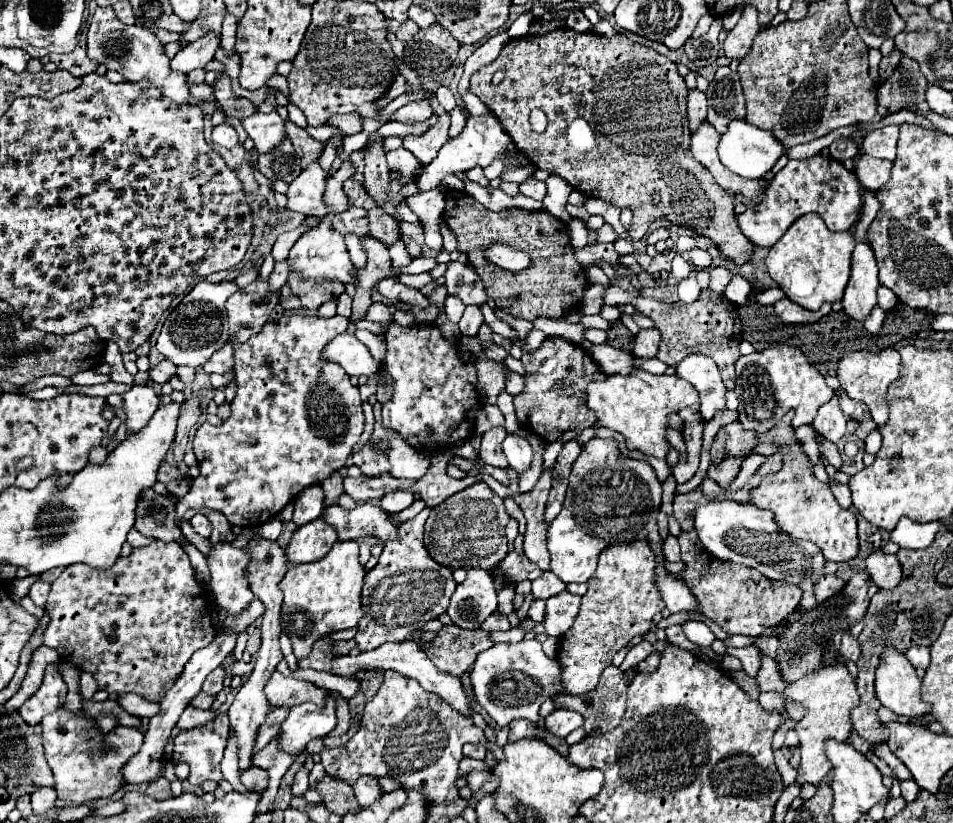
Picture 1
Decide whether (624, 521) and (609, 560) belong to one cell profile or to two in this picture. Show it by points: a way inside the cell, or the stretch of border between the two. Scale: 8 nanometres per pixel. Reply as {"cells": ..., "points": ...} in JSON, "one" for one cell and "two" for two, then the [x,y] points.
{"cells":"two","points":[[588,583],[588,580],[592,578],[596,571],[599,555],[608,546],[625,544],[634,540],[645,540],[650,543],[655,553]]}

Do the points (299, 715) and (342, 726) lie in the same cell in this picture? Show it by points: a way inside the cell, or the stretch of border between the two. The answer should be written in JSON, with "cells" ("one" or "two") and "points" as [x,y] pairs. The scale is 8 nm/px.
{"cells":"two","points":[[328,738],[329,733],[332,730],[334,730],[337,724],[337,700],[335,699],[335,697],[333,697],[333,694],[331,692]]}

